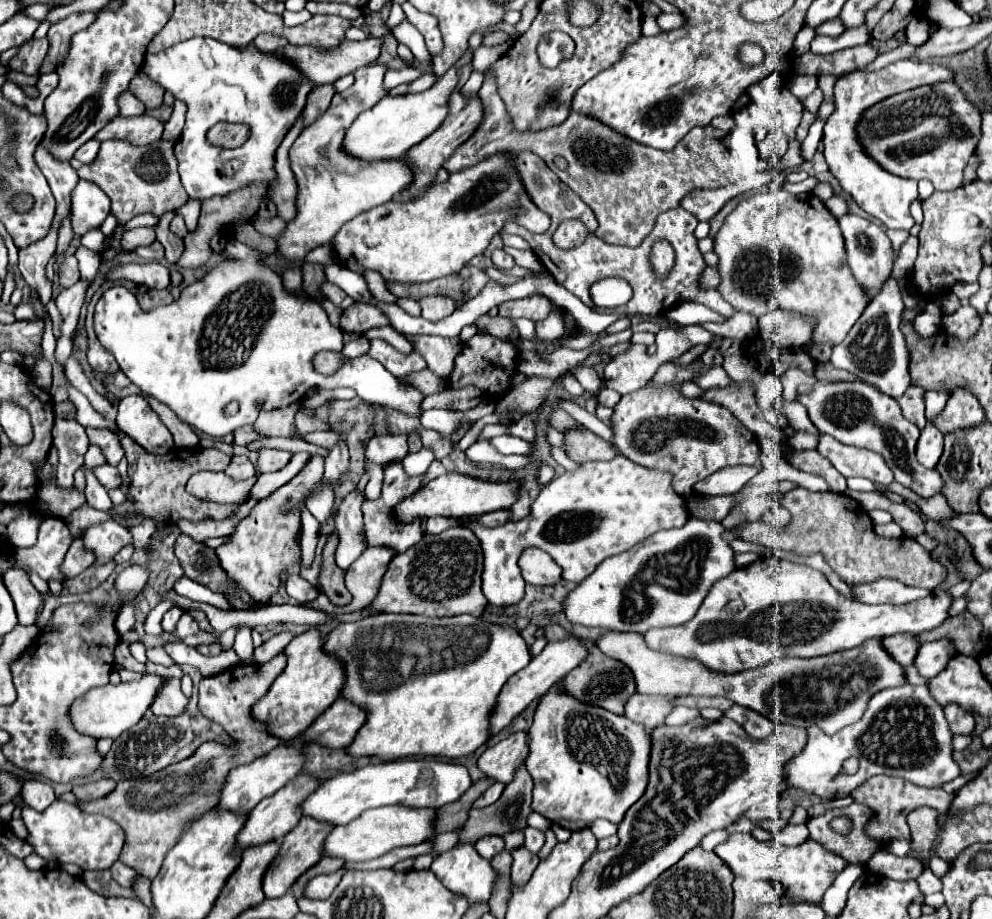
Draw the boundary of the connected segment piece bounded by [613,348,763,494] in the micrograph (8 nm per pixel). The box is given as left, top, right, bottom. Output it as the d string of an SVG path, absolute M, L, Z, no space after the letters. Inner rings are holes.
M709 348L703 352L693 364L679 368L673 364L661 364L657 374L653 376L647 388L637 392L625 394L613 414L613 432L615 432L615 446L617 450L629 458L631 462L659 472L669 472L673 476L673 490L679 494L689 494L693 484L707 478L709 474L725 468L725 466L755 466L763 468L761 464L761 448L757 438L723 406L693 400L681 396L675 388L669 388L669 382L675 380L693 380L695 372L713 364L723 364L723 356L719 350ZM665 416L707 416L707 440L683 434L675 430L675 420Z

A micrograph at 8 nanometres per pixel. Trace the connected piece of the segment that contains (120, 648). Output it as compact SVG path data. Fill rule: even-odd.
M120 641L114 650L115 664L121 664L125 669L137 672L137 674L149 674L147 666L137 662L130 653L129 644Z

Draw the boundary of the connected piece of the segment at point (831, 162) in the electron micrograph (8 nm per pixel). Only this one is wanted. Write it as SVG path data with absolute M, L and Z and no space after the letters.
M899 60L893 62L877 72L863 72L855 70L849 74L843 74L835 84L835 110L828 118L823 129L823 144L825 144L825 160L831 170L831 174L841 184L843 192L849 194L869 216L881 220L887 228L905 228L909 230L915 220L909 214L909 204L919 198L917 194L917 182L905 180L899 176L893 176L885 172L875 160L871 160L861 144L857 142L855 126L859 116L865 108L885 100L887 96L913 90L917 86L925 84L937 84L937 82L953 82L953 72L945 64L933 64L933 62L913 62L913 60Z

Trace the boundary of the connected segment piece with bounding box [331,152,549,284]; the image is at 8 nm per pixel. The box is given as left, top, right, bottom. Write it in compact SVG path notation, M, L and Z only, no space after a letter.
M497 152L491 158L479 162L477 166L463 168L455 174L449 174L445 182L433 184L423 196L413 198L409 202L391 200L383 206L371 208L359 214L355 220L345 222L331 240L333 250L341 262L341 266L365 274L367 270L375 270L383 276L383 280L399 282L399 284L419 284L429 282L441 276L449 276L459 272L473 256L483 254L489 246L491 238L501 232L503 224L509 218L517 218L521 226L529 232L545 232L549 228L549 216L533 206L533 202L525 196L525 190L511 166L511 160L505 152Z

